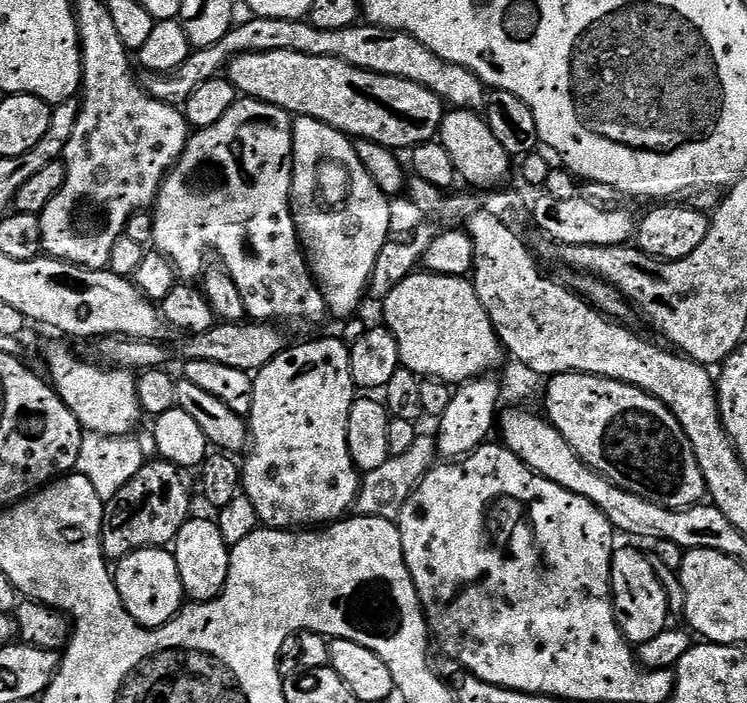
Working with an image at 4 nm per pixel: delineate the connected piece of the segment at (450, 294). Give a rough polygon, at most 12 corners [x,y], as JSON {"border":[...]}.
{"border":[[427,270],[383,300],[400,363],[459,386],[500,364],[471,279]]}

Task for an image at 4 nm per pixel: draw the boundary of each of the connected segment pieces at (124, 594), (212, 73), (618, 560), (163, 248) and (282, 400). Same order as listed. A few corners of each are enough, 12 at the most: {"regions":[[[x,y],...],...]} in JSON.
{"regions":[[[167,547],[139,548],[114,568],[122,606],[144,628],[185,607]],[[252,16],[178,70],[144,72],[155,100],[182,106],[234,57],[290,50],[406,78],[479,113],[486,86],[418,38],[357,22]],[[636,548],[612,554],[612,605],[628,643],[669,627],[666,590]],[[240,98],[193,131],[152,244],[213,248],[256,322],[328,303],[292,217],[292,122]],[[349,345],[252,376],[242,492],[265,528],[327,526],[362,476]]]}

